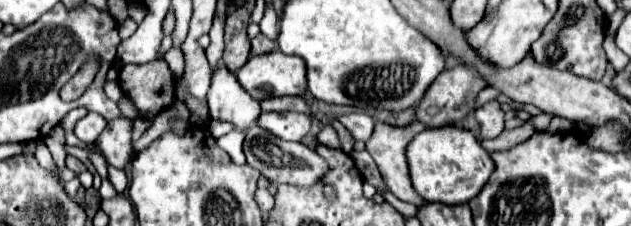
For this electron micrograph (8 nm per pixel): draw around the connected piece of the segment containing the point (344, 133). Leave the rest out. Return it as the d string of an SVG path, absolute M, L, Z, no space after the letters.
M330 120L330 124L334 126L334 130L338 132L338 138L340 138L340 146L342 146L342 152L350 154L352 152L352 146L354 146L354 138L350 136L350 132L338 122L338 120Z

